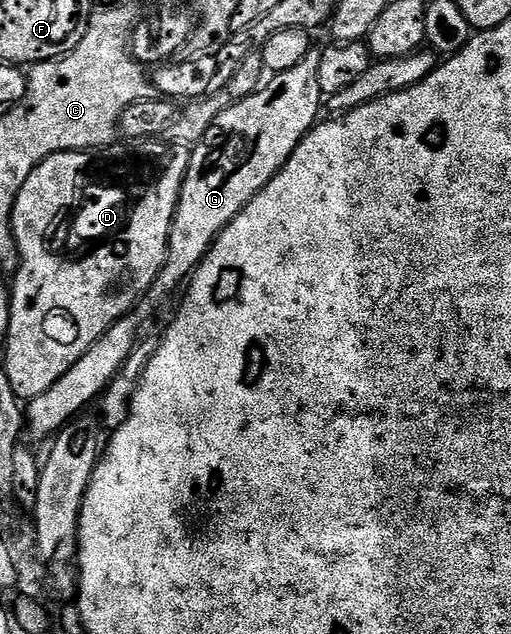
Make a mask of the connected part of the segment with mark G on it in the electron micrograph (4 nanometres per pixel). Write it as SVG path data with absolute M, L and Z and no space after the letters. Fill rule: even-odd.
M312 49L305 53L301 65L297 65L288 71L281 71L270 76L271 80L263 88L252 90L251 94L244 95L243 98L232 101L229 106L222 111L207 129L207 134L194 144L189 161L189 169L185 173L183 188L177 201L177 209L173 217L173 225L169 229L169 249L165 257L165 263L157 279L153 281L151 288L146 295L139 300L134 311L129 315L123 315L96 341L92 347L66 371L63 376L45 393L41 393L37 398L30 400L25 407L25 427L28 432L31 431L39 439L50 440L52 436L66 427L72 419L76 418L91 402L98 400L106 392L107 387L119 376L119 371L129 361L129 357L135 352L136 347L140 346L141 339L139 334L143 331L143 322L174 293L175 290L182 288L190 280L195 268L199 266L207 255L207 250L215 244L217 236L241 213L241 209L269 181L279 172L289 161L289 157L297 149L297 145L304 137L311 132L320 118L319 107L324 106L325 96L319 78L317 69L321 65L322 50Z

